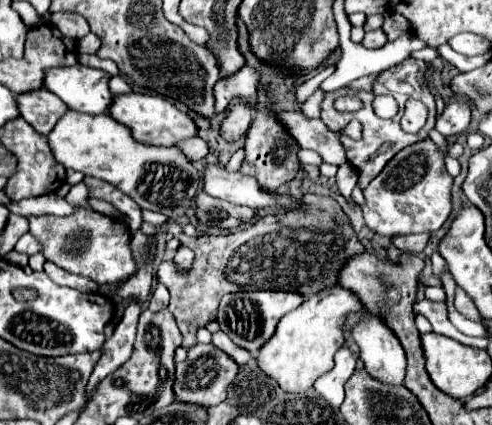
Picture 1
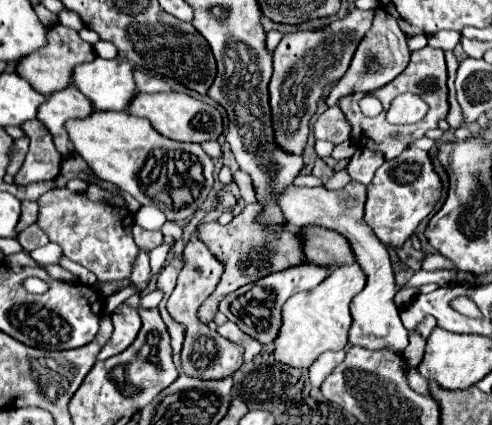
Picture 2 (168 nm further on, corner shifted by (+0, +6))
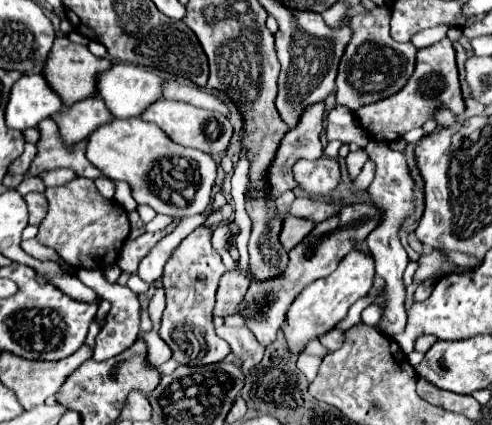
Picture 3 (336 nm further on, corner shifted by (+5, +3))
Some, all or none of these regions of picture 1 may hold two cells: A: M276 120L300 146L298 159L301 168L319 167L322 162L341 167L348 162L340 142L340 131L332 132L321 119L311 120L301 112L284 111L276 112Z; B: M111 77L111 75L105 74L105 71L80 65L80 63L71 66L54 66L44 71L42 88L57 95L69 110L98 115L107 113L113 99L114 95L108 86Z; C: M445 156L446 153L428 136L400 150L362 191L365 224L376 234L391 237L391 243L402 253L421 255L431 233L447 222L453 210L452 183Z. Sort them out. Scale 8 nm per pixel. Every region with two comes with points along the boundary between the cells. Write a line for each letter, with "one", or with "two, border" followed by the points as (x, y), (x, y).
A: two, border (300, 149), (308, 148), (316, 151), (322, 161)
B: one
C: two, border (430, 233), (405, 233), (396, 234), (391, 237)

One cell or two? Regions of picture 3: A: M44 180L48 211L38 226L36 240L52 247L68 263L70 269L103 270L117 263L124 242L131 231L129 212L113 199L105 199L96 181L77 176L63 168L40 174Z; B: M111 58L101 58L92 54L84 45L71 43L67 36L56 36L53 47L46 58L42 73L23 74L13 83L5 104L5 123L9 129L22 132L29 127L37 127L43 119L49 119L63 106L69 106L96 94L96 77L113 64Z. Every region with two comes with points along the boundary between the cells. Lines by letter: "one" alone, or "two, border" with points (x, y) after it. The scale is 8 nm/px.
A: two, border (77, 177), (63, 185), (47, 188)
B: two, border (40, 74), (51, 89), (63, 105)

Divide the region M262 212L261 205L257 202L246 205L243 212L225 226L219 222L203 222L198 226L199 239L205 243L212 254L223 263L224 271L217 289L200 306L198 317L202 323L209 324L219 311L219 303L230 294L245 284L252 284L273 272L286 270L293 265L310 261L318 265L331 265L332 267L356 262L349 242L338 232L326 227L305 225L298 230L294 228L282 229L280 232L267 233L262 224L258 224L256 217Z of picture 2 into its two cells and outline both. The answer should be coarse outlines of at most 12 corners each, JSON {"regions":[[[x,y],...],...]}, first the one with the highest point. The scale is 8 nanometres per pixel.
{"regions":[[[257,202],[225,226],[203,222],[199,239],[223,263],[200,306],[209,324],[245,284],[304,263],[294,228],[267,233]],[[315,225],[297,231],[306,261],[332,267],[356,262],[348,240]]]}

